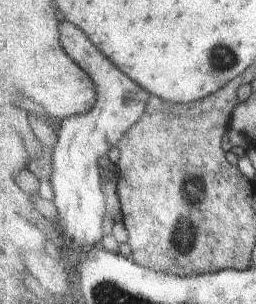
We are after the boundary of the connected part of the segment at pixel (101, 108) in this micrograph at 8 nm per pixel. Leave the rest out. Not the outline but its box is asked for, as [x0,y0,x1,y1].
[51,22,152,279]

